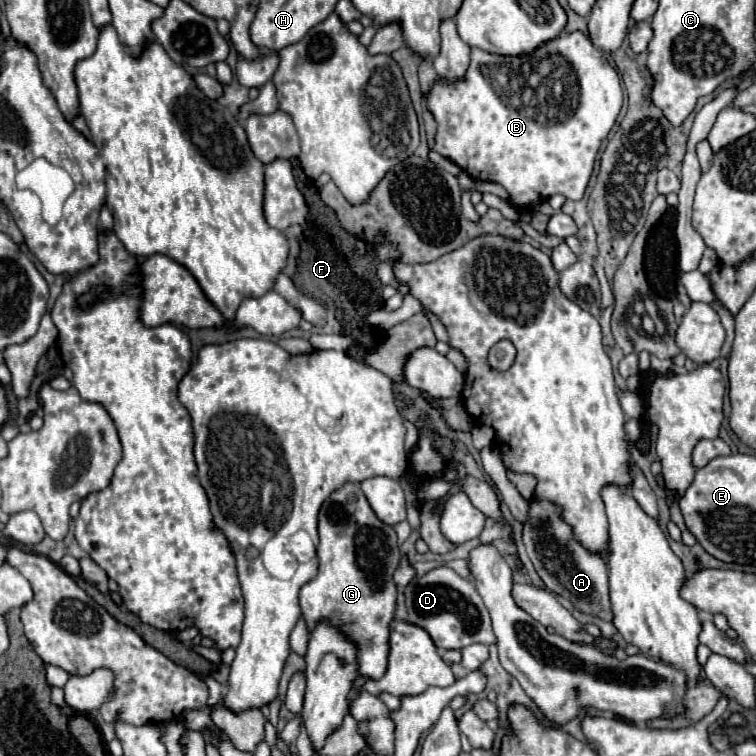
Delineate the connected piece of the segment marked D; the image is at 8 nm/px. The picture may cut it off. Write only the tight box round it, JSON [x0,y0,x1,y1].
[405,568,495,650]

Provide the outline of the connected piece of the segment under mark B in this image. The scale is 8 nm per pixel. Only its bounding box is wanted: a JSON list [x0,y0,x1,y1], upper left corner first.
[427,30,621,208]

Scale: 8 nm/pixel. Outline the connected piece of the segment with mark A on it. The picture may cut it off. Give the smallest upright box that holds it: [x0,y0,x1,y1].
[523,500,613,622]

